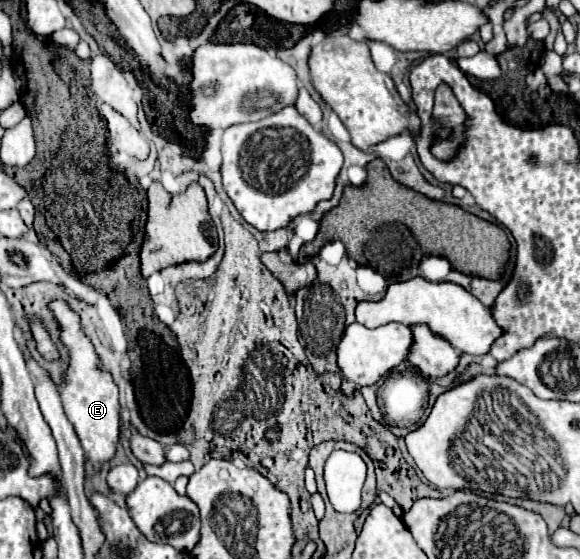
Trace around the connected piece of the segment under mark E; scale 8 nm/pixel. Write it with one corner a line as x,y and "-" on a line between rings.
52,302
50,310
54,312
54,318
58,320
62,328
62,342
68,348
68,366
66,366
66,386
60,390
62,406
72,422
80,444
86,452
86,458
100,468
104,462
108,462
116,452
118,442
118,428
120,428
120,404
118,404
118,388
112,380
112,376
104,370
98,370
98,356
94,352
94,346
84,336
78,314
68,308
66,302

